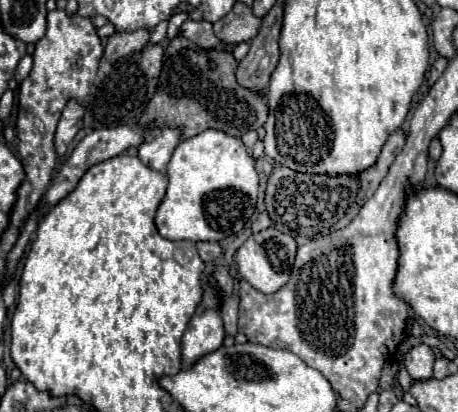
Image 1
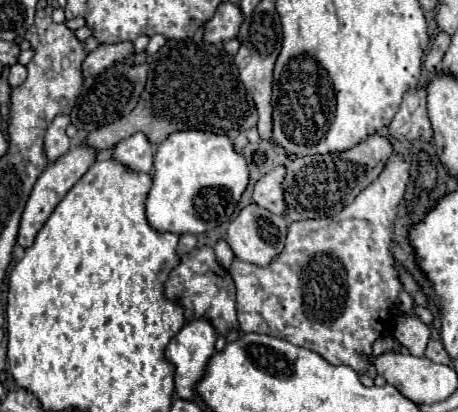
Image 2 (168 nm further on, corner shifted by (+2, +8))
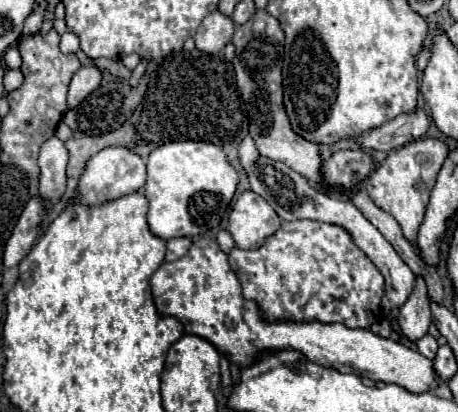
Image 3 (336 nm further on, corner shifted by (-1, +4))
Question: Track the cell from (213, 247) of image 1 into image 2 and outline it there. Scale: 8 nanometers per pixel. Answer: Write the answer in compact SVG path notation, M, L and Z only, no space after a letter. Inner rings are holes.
M182 234L180 236L180 244L178 244L178 252L180 254L188 254L198 246L198 238L194 234Z

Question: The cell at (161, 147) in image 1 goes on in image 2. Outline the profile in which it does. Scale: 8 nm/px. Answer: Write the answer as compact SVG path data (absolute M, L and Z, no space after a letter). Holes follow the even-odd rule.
M138 132L116 144L114 158L136 172L150 172L154 168L154 146L146 134Z

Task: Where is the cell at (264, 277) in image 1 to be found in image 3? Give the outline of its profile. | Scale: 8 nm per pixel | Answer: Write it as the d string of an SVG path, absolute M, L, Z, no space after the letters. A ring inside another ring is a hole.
M245 190L229 214L229 232L239 248L261 246L265 236L271 236L279 226L279 216L253 190Z

